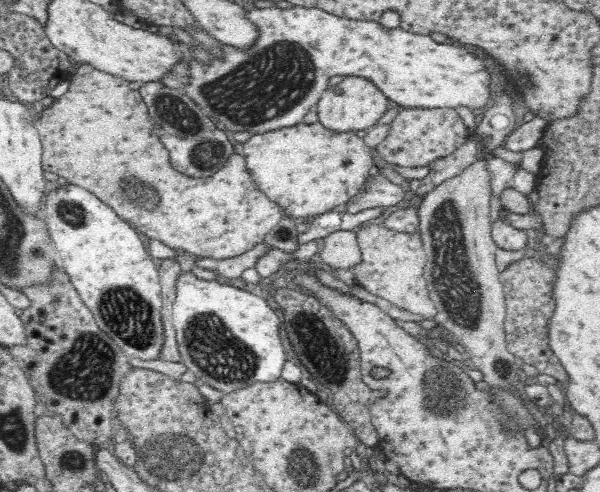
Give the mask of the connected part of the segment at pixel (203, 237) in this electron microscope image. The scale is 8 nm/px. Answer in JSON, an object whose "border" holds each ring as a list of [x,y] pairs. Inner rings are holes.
{"border":[[[77,64],[72,71],[74,76],[69,85],[69,89],[62,96],[54,99],[54,102],[42,111],[39,119],[34,121],[35,130],[40,135],[40,142],[42,143],[42,161],[45,171],[51,171],[59,177],[64,177],[69,184],[78,185],[79,187],[88,189],[93,192],[101,201],[107,205],[112,206],[116,210],[119,217],[128,221],[136,230],[138,230],[144,239],[150,238],[155,241],[160,241],[163,245],[174,249],[175,251],[185,251],[189,255],[195,257],[211,258],[215,260],[233,259],[239,255],[245,255],[247,251],[251,251],[255,245],[263,243],[265,237],[272,232],[277,223],[284,218],[285,213],[277,202],[271,201],[269,196],[265,195],[261,188],[257,186],[257,182],[251,177],[251,172],[247,168],[245,158],[240,154],[233,154],[227,159],[227,165],[223,165],[223,169],[219,169],[215,175],[211,177],[203,177],[203,179],[193,179],[181,173],[177,173],[170,164],[169,152],[165,149],[162,141],[159,141],[157,135],[153,130],[151,118],[148,114],[148,107],[141,96],[141,92],[133,92],[128,84],[129,81],[122,77],[102,72],[95,69],[89,64]]]}

